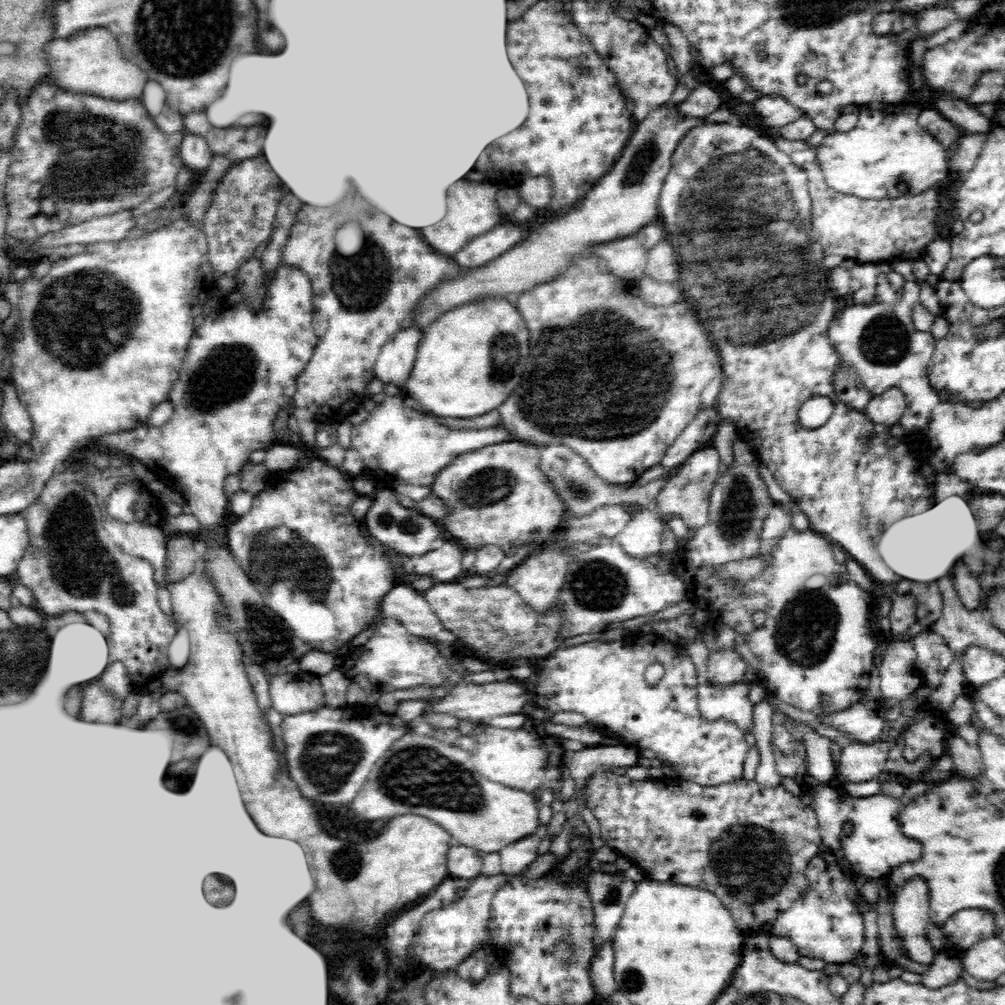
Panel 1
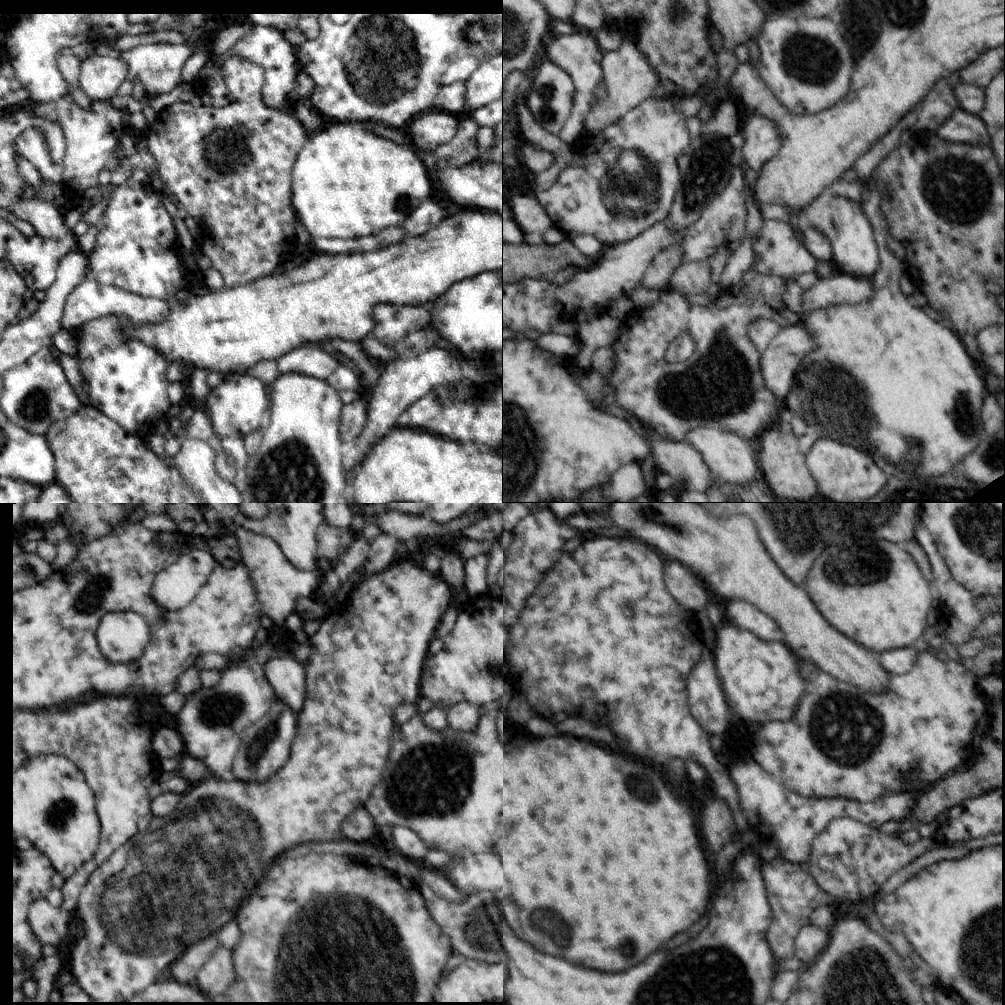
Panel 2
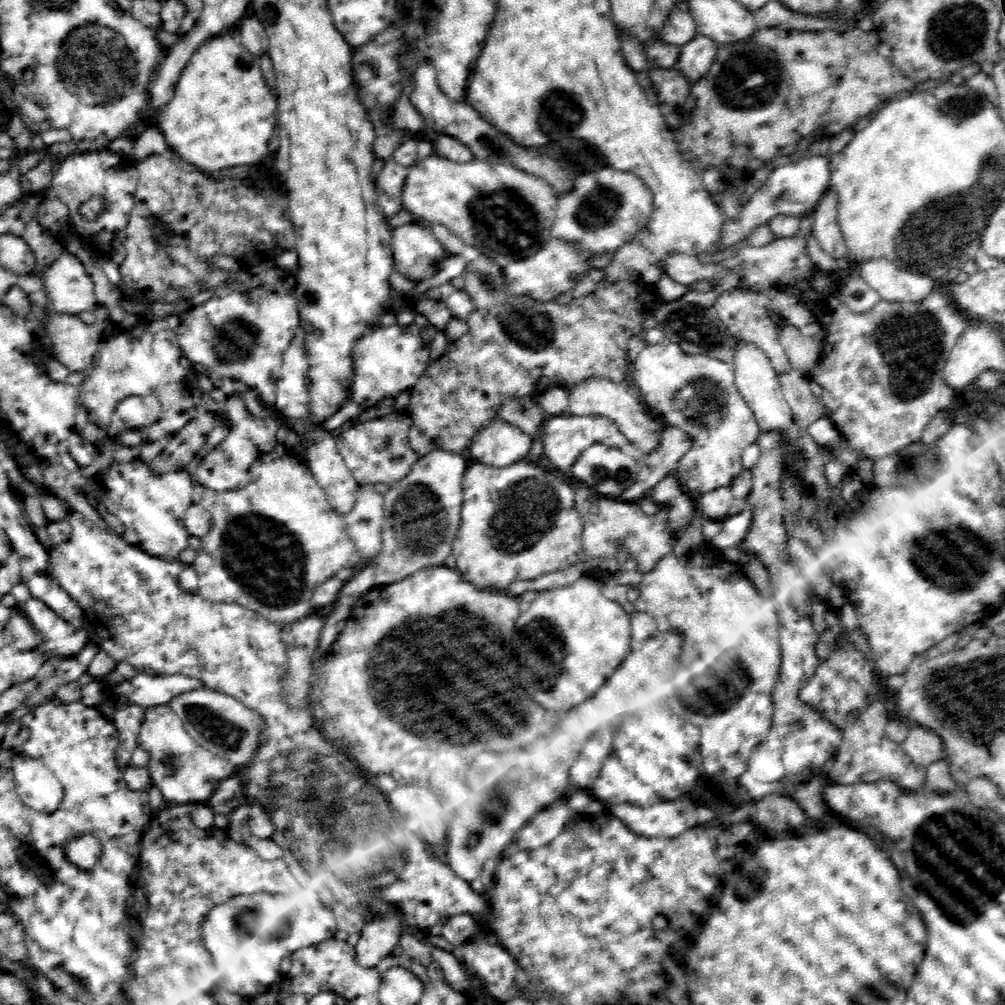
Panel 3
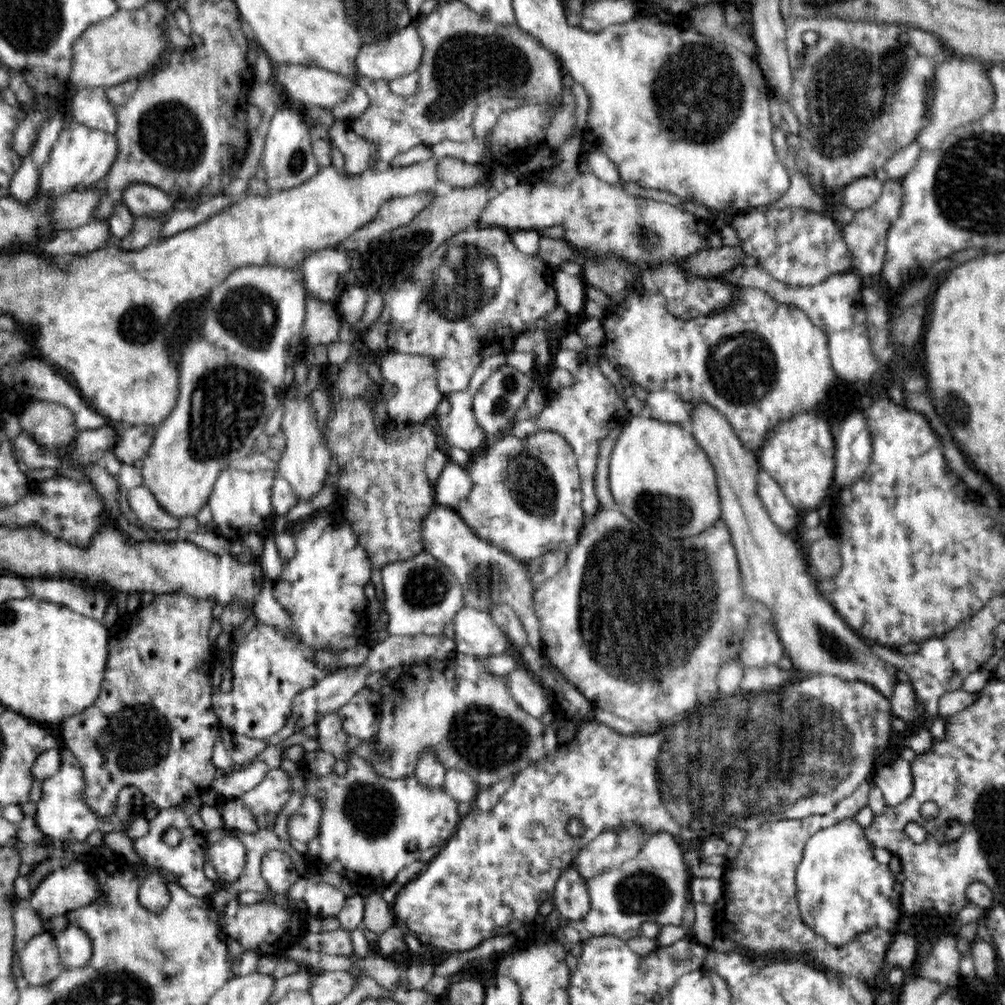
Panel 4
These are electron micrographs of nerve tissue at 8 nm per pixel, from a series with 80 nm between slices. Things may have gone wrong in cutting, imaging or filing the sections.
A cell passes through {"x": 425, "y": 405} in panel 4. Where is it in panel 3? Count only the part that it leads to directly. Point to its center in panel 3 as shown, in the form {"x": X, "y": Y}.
{"x": 598, "y": 395}

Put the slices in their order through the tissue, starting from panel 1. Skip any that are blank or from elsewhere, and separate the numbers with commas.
1, 4, 2, 3

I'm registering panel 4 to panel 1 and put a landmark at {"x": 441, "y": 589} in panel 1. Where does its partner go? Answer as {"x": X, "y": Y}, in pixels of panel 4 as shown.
{"x": 431, "y": 439}

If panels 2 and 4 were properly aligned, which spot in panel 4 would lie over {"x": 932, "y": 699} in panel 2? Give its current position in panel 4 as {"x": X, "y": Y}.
{"x": 650, "y": 355}

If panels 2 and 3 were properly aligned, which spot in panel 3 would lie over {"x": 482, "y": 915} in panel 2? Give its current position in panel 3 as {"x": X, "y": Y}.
{"x": 407, "y": 528}

